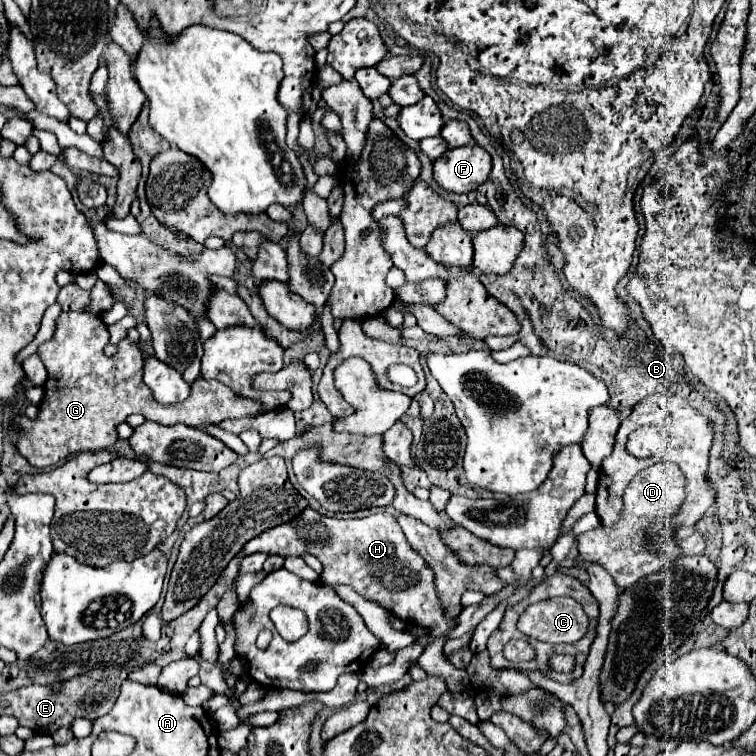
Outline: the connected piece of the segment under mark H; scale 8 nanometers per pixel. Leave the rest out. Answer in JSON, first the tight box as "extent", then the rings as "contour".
{"extent":[238,507,470,693],"contour":[[[308,507],[300,517],[292,519],[290,523],[268,529],[260,537],[248,541],[238,555],[246,557],[252,553],[266,553],[280,557],[310,553],[322,563],[324,583],[348,585],[364,599],[378,603],[380,607],[390,611],[394,617],[400,617],[402,621],[434,623],[428,635],[430,643],[424,647],[422,655],[418,657],[420,667],[424,667],[426,673],[440,673],[440,677],[446,679],[446,685],[452,693],[458,693],[470,685],[468,673],[448,663],[442,653],[442,647],[448,641],[448,633],[456,627],[458,621],[446,617],[440,599],[436,595],[434,571],[408,545],[394,515],[376,513],[362,519],[332,519]]]}

